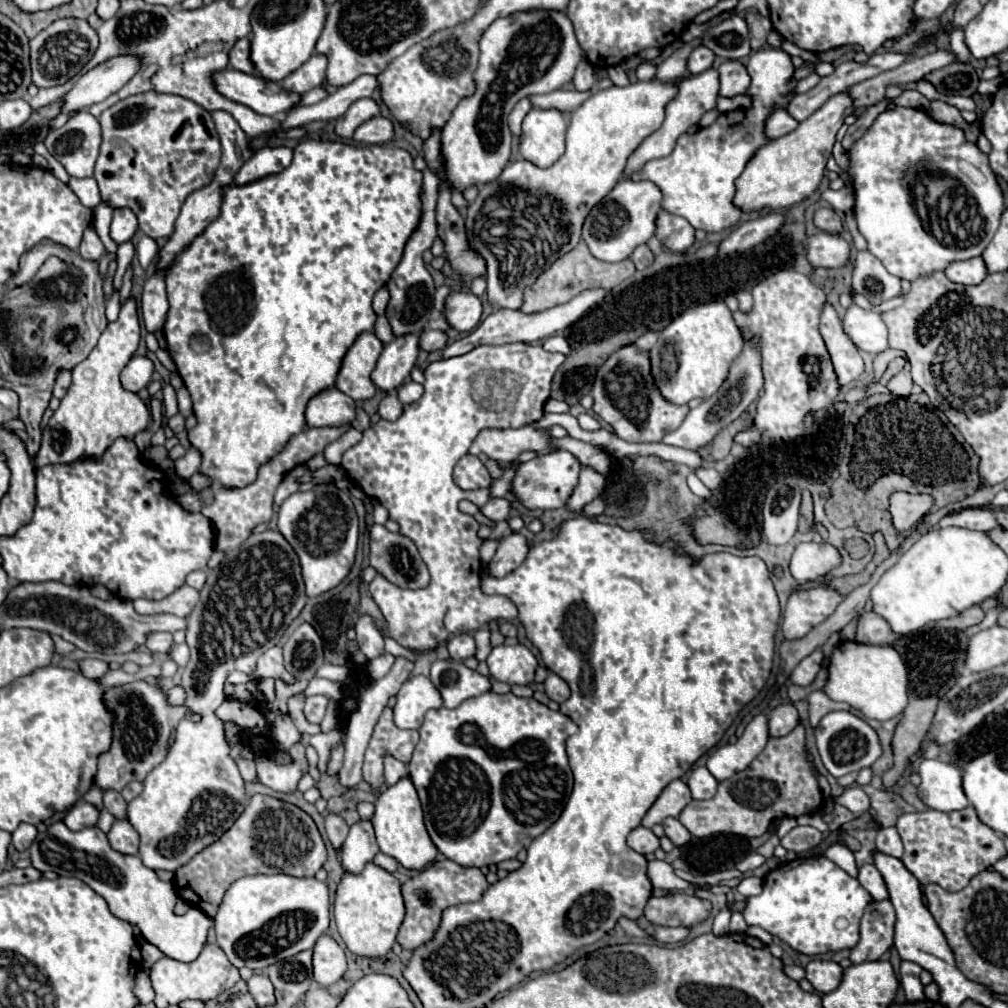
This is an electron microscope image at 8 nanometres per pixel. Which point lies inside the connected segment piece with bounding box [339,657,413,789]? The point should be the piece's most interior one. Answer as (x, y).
(373, 700)

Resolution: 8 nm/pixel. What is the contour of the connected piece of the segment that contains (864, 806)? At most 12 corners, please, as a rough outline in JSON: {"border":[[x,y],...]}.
{"border":[[849,787],[837,803],[849,811],[867,811],[869,797],[861,787]]}

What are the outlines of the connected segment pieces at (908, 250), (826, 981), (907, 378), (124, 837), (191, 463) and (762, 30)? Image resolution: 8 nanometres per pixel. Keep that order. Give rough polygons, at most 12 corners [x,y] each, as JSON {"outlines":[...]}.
{"outlines":[[[883,111],[849,149],[859,233],[913,281],[979,257],[1003,193],[961,129]],[[815,959],[805,979],[815,991],[829,993],[841,983],[835,961]],[[903,369],[887,385],[895,397],[907,397],[913,381]],[[123,819],[107,833],[121,855],[139,853],[139,835]],[[191,447],[175,461],[177,477],[187,481],[199,469],[201,455]],[[749,13],[747,25],[751,47],[757,51],[767,45],[773,29],[769,17]]]}

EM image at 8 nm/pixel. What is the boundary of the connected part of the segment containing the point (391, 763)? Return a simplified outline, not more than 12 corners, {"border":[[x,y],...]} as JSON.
{"border":[[385,757],[385,779],[391,787],[407,775],[405,763]]}

